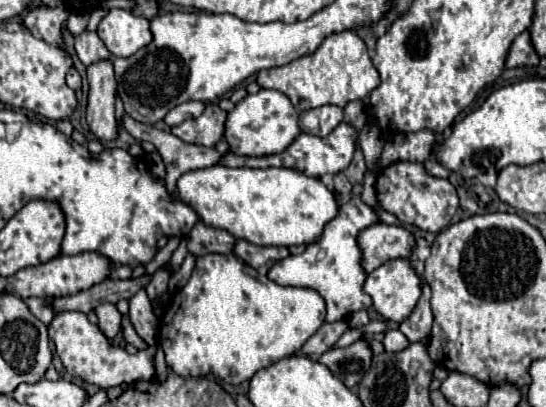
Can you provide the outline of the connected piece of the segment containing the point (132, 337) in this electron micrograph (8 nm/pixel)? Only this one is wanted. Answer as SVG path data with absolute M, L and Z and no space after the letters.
M125 314L125 318L123 318L123 322L121 322L121 326L123 326L123 338L129 342L129 344L133 344L133 346L137 346L139 350L141 348L145 348L147 344L139 338L139 334L135 332L135 328L133 328L133 324L129 322L129 318L127 318L129 314Z

